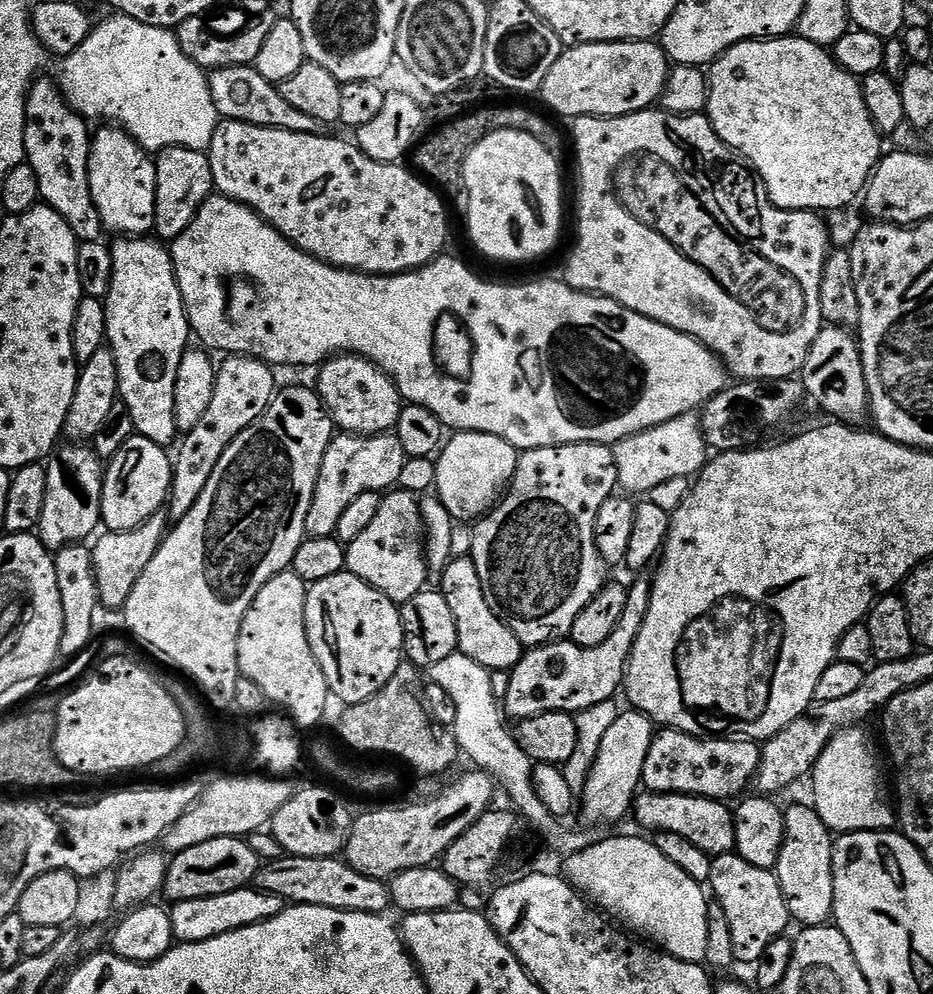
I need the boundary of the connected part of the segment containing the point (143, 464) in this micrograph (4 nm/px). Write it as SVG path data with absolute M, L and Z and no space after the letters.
M133 434L125 444L118 450L118 454L112 457L110 463L107 465L106 471L104 473L104 489L102 490L102 510L100 511L100 518L103 524L103 527L110 532L121 532L122 530L134 530L142 522L146 522L150 519L154 513L161 511L165 507L166 501L169 499L170 493L172 491L172 466L173 461L170 459L170 456L167 456L165 445L155 444L150 442L150 438L139 434Z

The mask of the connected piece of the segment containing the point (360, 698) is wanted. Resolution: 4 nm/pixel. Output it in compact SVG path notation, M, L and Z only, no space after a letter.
M343 570L330 578L313 583L308 590L306 598L306 638L310 642L310 650L314 650L314 658L326 674L328 691L333 697L341 701L341 705L366 702L394 674L399 670L404 655L404 627L400 617L400 608L386 594L374 590L374 586L367 584L362 578L358 578L353 572Z

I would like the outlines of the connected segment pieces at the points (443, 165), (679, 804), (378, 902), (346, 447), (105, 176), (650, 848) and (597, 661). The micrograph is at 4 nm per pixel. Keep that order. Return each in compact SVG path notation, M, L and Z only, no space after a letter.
M504 104L501 108L476 108L473 112L468 112L465 116L460 116L457 120L442 125L437 132L430 133L431 131L429 131L417 143L410 160L416 163L415 171L421 177L431 181L433 185L439 186L441 189L452 188L455 184L457 187L464 174L466 154L470 154L470 150L474 150L474 146L478 146L478 142L482 142L482 138L486 138L498 130L525 132L541 140L546 146L546 150L557 154L563 153L564 140L560 137L559 130L542 113L535 112L532 108L523 108L520 104Z
M641 791L634 801L634 816L648 834L669 832L682 834L682 838L694 842L698 850L707 856L724 856L727 852L735 852L733 809L725 801L711 800L705 796L687 796L677 792Z
M285 854L277 860L261 863L254 884L264 892L278 894L289 905L326 906L330 910L365 912L375 916L387 913L387 908L393 907L392 896L385 881L358 874L358 870L351 868L343 858L306 858Z
M395 434L333 435L330 446L322 458L322 470L318 470L314 502L310 502L310 511L306 513L307 535L318 539L335 537L342 513L346 511L346 506L350 506L350 502L354 502L354 498L358 498L358 494L373 490L392 490L399 485L405 459L402 442L398 442Z
M100 126L104 128L95 129L94 135L91 137L88 145L88 181L90 182L90 198L94 198L94 206L98 210L100 220L104 223L105 229L110 233L117 232L115 235L120 238L127 238L130 236L147 237L154 229L154 210L156 209L156 161L150 155L147 148L142 147L141 144L130 135L129 132L124 131L119 126Z
M608 836L586 850L567 853L562 875L601 913L617 916L621 925L629 924L633 933L641 932L645 941L675 960L700 964L706 961L709 897L698 881L678 870L651 839L640 836Z
M647 579L636 580L633 584L629 583L627 589L626 611L602 646L583 648L565 638L551 644L538 644L525 651L515 668L511 669L507 677L508 693L502 696L503 711L511 719L513 716L513 721L519 722L547 712L577 714L613 699L617 695L615 692L621 691L634 638L638 638L638 630L642 630L642 622L646 620L652 585Z

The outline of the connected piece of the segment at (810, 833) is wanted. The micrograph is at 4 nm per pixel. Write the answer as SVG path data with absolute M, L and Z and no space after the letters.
M811 803L796 804L784 814L784 845L778 854L775 874L786 898L788 915L804 928L818 928L833 919L834 874L832 846L834 833L822 822Z

